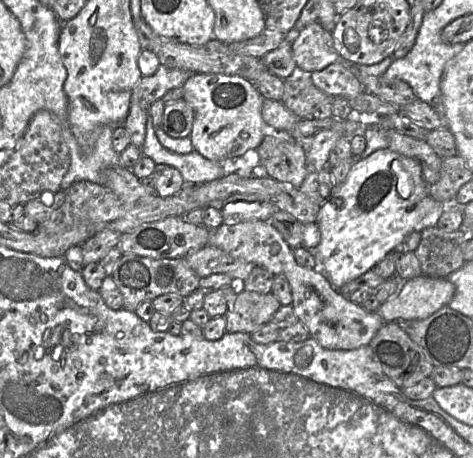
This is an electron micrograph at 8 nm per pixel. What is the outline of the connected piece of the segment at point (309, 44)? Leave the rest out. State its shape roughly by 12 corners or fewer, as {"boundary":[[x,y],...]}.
{"boundary":[[318,21],[291,46],[305,73],[340,60],[331,32]]}

